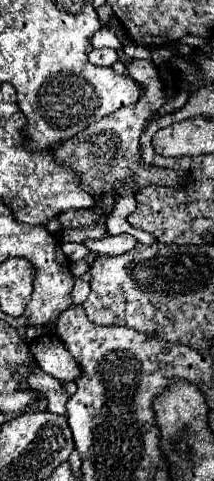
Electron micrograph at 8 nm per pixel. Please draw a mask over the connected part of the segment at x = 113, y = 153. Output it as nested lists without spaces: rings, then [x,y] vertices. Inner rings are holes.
[[[132,60],[126,64],[126,68],[136,82],[144,84],[144,88],[146,88],[144,96],[136,104],[122,107],[110,116],[106,116],[98,122],[92,122],[88,128],[84,128],[82,132],[78,132],[76,136],[72,136],[70,140],[66,140],[64,144],[60,144],[56,148],[56,160],[74,168],[82,178],[84,190],[92,192],[98,200],[108,190],[114,190],[114,194],[118,194],[122,190],[124,178],[128,178],[128,176],[136,176],[136,182],[138,182],[136,188],[140,188],[144,184],[160,184],[160,186],[172,186],[172,188],[186,184],[184,172],[152,168],[152,166],[142,164],[140,148],[138,148],[140,134],[144,132],[146,120],[164,104],[164,92],[162,92],[162,82],[160,82],[158,70],[152,62]]]

